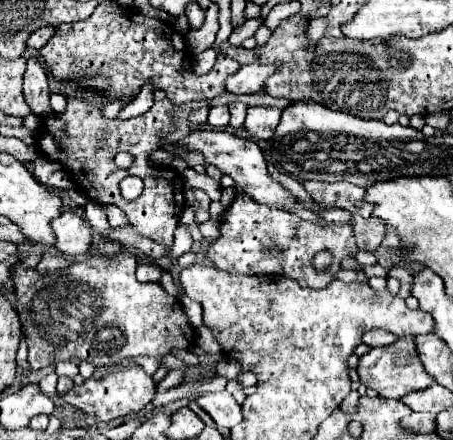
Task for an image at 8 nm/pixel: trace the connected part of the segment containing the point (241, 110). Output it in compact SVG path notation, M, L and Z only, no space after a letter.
M235 101L235 103L229 103L229 111L231 111L231 125L233 125L233 127L241 127L243 121L245 121L247 105Z

